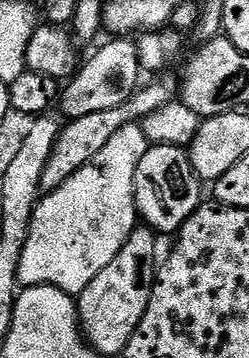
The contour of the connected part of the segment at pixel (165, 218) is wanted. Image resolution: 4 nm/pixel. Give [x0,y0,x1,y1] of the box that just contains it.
[134,144,201,236]

